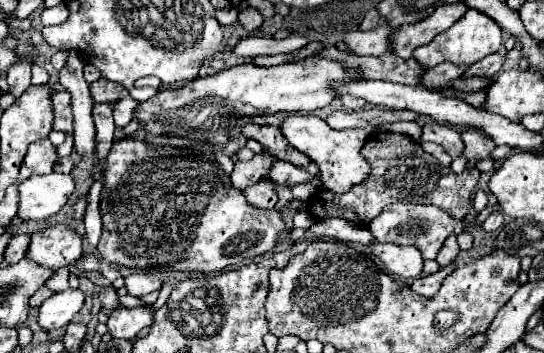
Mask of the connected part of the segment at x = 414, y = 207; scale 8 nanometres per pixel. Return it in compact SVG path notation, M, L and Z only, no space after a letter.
M392 204L392 212L382 212L378 218L370 222L370 232L376 242L392 242L400 246L416 246L422 252L424 260L434 260L440 246L450 234L460 234L464 230L464 222L456 220L444 210L436 206L422 206L422 204Z

